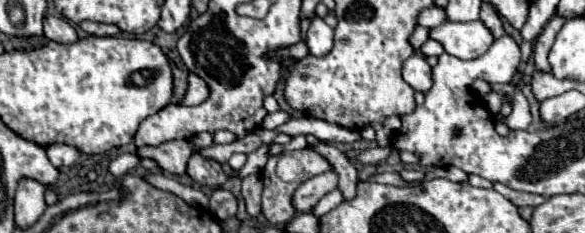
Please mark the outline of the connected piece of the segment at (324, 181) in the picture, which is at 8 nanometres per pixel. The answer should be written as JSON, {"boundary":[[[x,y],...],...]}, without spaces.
{"boundary":[[[329,169],[327,173],[321,173],[321,175],[315,175],[311,177],[309,181],[305,181],[297,191],[295,191],[295,197],[293,197],[293,203],[295,207],[305,213],[305,211],[311,211],[315,207],[315,203],[327,195],[329,191],[337,189],[337,173],[335,169]]]}

